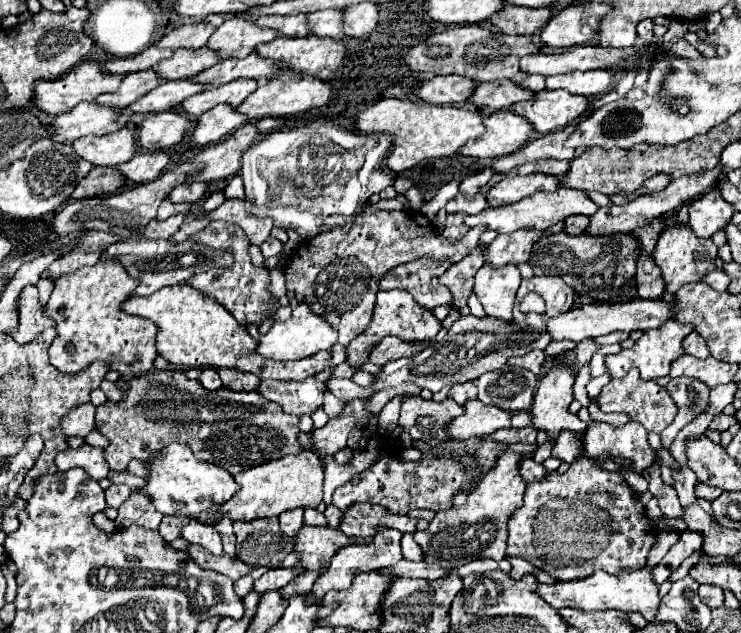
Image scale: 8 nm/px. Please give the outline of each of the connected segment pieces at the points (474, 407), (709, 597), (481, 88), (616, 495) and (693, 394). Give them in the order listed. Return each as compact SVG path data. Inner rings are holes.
M472 400L464 406L464 414L448 422L444 432L450 436L450 440L468 440L472 436L480 436L474 432L492 434L498 428L510 426L510 414L496 408L486 406L480 400Z
M700 584L700 590L698 590L702 602L708 606L708 608L720 608L724 604L724 594L718 586L712 586L712 584Z
M512 80L478 82L478 86L476 86L474 94L472 94L472 102L478 108L490 106L494 110L506 110L506 108L514 106L516 102L530 100L530 98L534 98L534 92L526 90L526 88L520 88Z
M590 420L588 430L586 430L586 432L584 432L584 436L582 436L582 456L580 456L576 462L572 462L572 464L570 464L568 472L566 472L566 474L548 472L544 480L540 480L540 482L530 482L530 484L526 486L526 492L524 492L524 504L522 504L522 508L520 508L520 510L516 510L516 512L512 514L512 518L510 518L510 522L508 522L508 532L510 532L510 536L508 536L506 556L520 556L520 558L524 558L524 560L532 562L532 566L536 566L538 570L544 570L544 572L548 572L550 576L554 576L556 580L564 580L564 582L568 582L568 580L580 580L580 578L584 578L584 576L590 576L590 574L592 574L592 572L596 572L596 570L604 570L604 572L608 572L608 574L622 574L622 572L640 570L640 568L646 564L646 556L648 556L648 552L650 552L650 548L652 548L652 544L654 544L654 540L656 540L656 528L654 528L654 524L648 520L646 510L644 510L644 504L640 502L640 496L638 496L638 494L636 494L636 492L628 486L628 482L626 482L626 478L624 478L624 474L622 474L622 472L634 472L634 474L642 476L642 474L644 474L644 470L646 470L646 468L650 468L650 466L656 462L656 454L654 454L654 450L652 450L652 448L650 448L650 444L648 444L646 434L648 434L648 432L646 432L646 428L644 428L644 426L640 426L638 422L628 422L628 424L624 424L624 426L612 426L612 424L606 424L606 422ZM618 458L628 460L628 462L630 462L630 466L618 464ZM604 462L616 462L616 464L618 464L618 468L620 468L620 472L608 472L608 470L604 468ZM552 498L568 498L568 502L576 502L576 506L580 506L580 502L588 502L588 506L600 506L600 510L608 510L608 518L612 518L612 538L608 538L608 546L604 546L604 550L600 550L600 554L596 554L596 558L588 558L588 562L576 562L576 566L556 566L556 562L548 562L548 558L540 558L540 554L536 554L536 534L532 534L532 518L536 518L536 514L540 514L540 506L548 506L548 502L552 502Z
M680 376L680 378L672 378L666 386L666 390L670 392L670 396L674 398L674 402L678 406L678 414L676 414L674 422L666 430L660 432L662 446L670 448L676 434L686 424L690 424L694 418L698 418L700 414L704 414L708 410L708 406L710 406L710 400L708 400L710 388L700 380Z

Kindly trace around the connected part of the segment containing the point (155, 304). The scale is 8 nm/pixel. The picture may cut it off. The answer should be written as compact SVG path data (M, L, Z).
M176 284L160 288L158 292L142 298L142 296L130 296L120 306L124 312L142 316L146 320L152 320L158 326L156 334L156 348L162 358L166 358L170 364L176 366L188 366L188 368L236 368L240 372L252 372L260 380L274 378L274 380L304 380L308 376L318 374L328 366L332 360L332 354L328 350L316 352L308 358L294 360L294 362L276 362L268 360L260 354L256 354L258 342L250 338L246 332L246 326L240 326L228 310L224 310L216 300L210 300L208 296L200 294L188 284Z

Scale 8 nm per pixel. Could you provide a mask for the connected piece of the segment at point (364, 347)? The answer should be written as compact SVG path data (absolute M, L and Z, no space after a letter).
M390 290L390 292L378 292L378 300L374 306L374 314L372 320L368 324L368 328L350 342L348 346L348 364L352 368L358 368L360 364L366 362L368 352L384 338L384 336L393 335L402 338L405 341L424 341L432 339L440 330L440 322L432 316L432 312L428 308L422 308L408 292L404 290Z

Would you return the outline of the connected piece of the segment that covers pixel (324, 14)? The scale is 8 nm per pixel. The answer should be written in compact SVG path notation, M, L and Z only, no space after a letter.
M338 8L312 12L308 16L308 24L310 24L310 32L314 36L344 38L344 12Z

